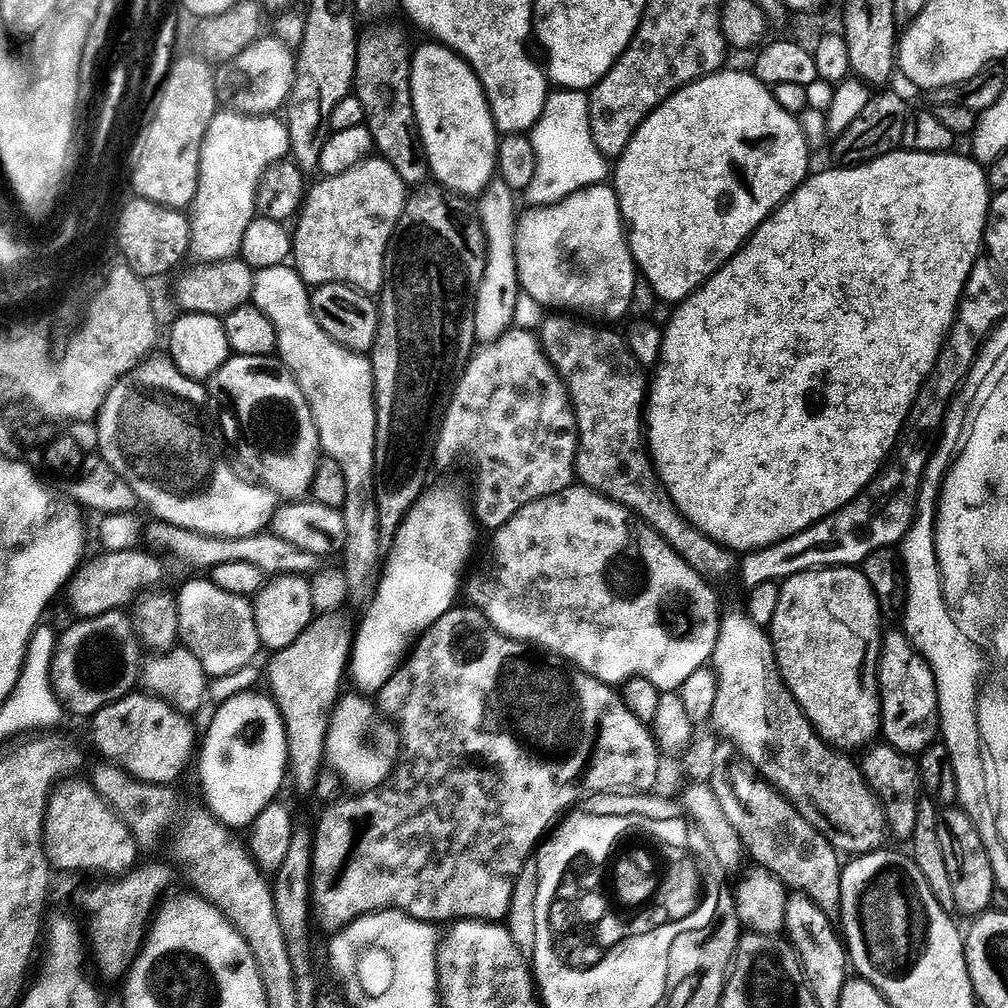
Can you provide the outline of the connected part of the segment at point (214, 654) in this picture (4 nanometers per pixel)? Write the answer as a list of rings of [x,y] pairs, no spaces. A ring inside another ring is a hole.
[[[209,578],[188,580],[176,596],[180,615],[180,640],[202,662],[209,678],[232,676],[240,672],[259,652],[262,645],[258,638],[258,626],[254,622],[253,601],[247,596],[227,593],[219,589]]]

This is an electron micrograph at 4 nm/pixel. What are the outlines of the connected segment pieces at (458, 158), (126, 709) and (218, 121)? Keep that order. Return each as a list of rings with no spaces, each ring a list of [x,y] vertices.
[[[439,42],[427,43],[412,52],[412,97],[428,166],[434,180],[436,176],[437,185],[443,186],[449,193],[461,192],[464,196],[476,198],[488,189],[497,175],[496,155],[501,141],[488,105],[488,94],[476,71],[464,57]]]
[[[133,694],[123,696],[118,702],[106,706],[95,716],[91,717],[92,740],[101,752],[105,761],[111,762],[118,768],[132,775],[135,780],[144,780],[148,784],[175,785],[176,779],[188,768],[188,763],[193,763],[194,753],[198,748],[198,732],[191,724],[189,717],[174,706],[167,704],[159,696],[151,694]]]
[[[235,110],[217,111],[210,122],[210,130],[206,130],[204,145],[200,151],[200,177],[198,178],[198,194],[190,205],[192,221],[191,259],[200,264],[217,264],[220,260],[233,259],[242,246],[242,238],[246,235],[246,226],[257,219],[256,191],[264,177],[264,171],[272,164],[279,164],[289,155],[291,140],[288,125],[275,115],[245,116]]]

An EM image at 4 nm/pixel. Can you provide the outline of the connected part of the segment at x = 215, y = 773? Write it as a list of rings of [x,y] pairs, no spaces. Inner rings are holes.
[[[240,692],[230,697],[213,714],[208,733],[203,733],[198,764],[199,760],[203,803],[208,811],[229,830],[251,829],[258,814],[279,797],[276,795],[290,772],[288,735],[271,695]]]

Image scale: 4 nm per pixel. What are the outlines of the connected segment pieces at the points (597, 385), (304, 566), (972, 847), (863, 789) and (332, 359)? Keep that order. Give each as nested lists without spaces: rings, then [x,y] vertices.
[[[552,314],[545,319],[540,332],[542,343],[548,354],[548,359],[552,361],[558,369],[561,376],[564,377],[565,383],[568,385],[569,395],[572,397],[573,407],[576,409],[576,424],[580,429],[580,449],[576,455],[576,475],[579,483],[585,488],[593,488],[594,491],[602,493],[606,498],[610,498],[614,502],[618,502],[622,506],[626,506],[631,512],[635,512],[640,519],[644,520],[657,532],[657,534],[677,552],[683,560],[690,566],[690,570],[694,570],[704,580],[709,582],[717,582],[716,580],[728,580],[732,575],[738,572],[738,556],[731,548],[724,548],[718,542],[714,542],[706,534],[702,534],[694,527],[689,520],[677,510],[673,502],[667,496],[667,493],[660,487],[656,471],[650,453],[646,447],[646,376],[644,380],[645,369],[641,367],[639,361],[636,360],[634,353],[629,348],[629,341],[618,333],[611,332],[611,327],[597,326],[592,322],[585,322],[580,318],[573,318],[568,314]]]
[[[156,520],[146,528],[147,547],[153,553],[165,552],[192,568],[204,568],[211,570],[220,563],[248,562],[256,566],[258,570],[273,576],[299,576],[312,574],[317,571],[317,557],[306,554],[306,550],[298,550],[298,546],[290,546],[290,542],[282,542],[282,538],[272,535],[271,531],[265,530],[257,536],[238,537],[236,540],[224,539],[218,536],[207,536],[204,533],[191,532],[182,526],[167,524],[165,520]]]
[[[952,806],[940,812],[938,818],[938,842],[942,842],[942,854],[946,858],[946,871],[950,874],[950,883],[954,886],[956,912],[965,912],[968,918],[975,918],[993,907],[992,899],[997,899],[998,889],[994,870],[990,870],[990,857],[986,855],[986,846],[974,830],[974,822],[959,807]]]
[[[740,610],[723,613],[719,636],[722,640],[732,638],[732,653],[729,656],[717,655],[714,660],[719,684],[717,697],[713,700],[711,727],[716,727],[724,735],[723,739],[735,747],[757,773],[800,812],[806,822],[823,832],[840,854],[867,854],[877,851],[883,845],[880,843],[884,836],[886,837],[886,821],[880,802],[873,795],[872,787],[864,780],[859,763],[848,757],[851,755],[841,754],[821,736],[816,735],[816,729],[784,685],[780,667],[776,664],[776,651],[771,635],[750,619],[745,611]]]
[[[266,267],[256,272],[252,302],[262,310],[275,326],[279,359],[294,374],[320,431],[320,446],[330,459],[336,460],[344,469],[346,498],[342,507],[346,522],[346,542],[342,553],[342,567],[348,576],[351,595],[367,601],[378,583],[378,569],[382,564],[382,545],[378,526],[376,505],[376,379],[372,373],[372,362],[367,355],[352,352],[346,346],[334,342],[314,319],[311,306],[311,291],[295,267]]]

